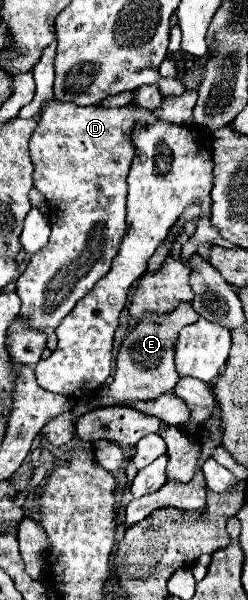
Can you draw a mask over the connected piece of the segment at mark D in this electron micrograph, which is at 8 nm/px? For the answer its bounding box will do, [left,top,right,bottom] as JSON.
[17,90,197,351]

